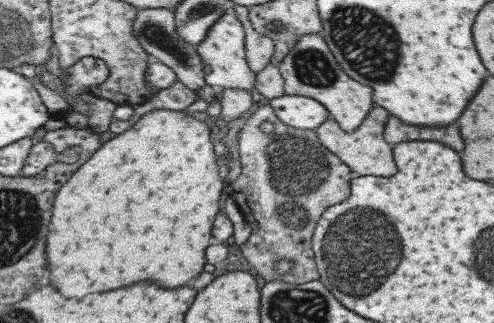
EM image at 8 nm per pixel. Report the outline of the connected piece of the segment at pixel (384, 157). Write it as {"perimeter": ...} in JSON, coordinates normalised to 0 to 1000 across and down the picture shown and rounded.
{"perimeter":[[[759,331],[759,337],[751,337],[747,356],[739,356],[731,387],[725,387],[725,396],[711,406],[711,412],[696,406],[672,362],[654,375],[636,409],[642,415],[644,437],[709,514],[717,542],[791,548],[800,536],[800,505],[791,492],[791,455],[775,437],[775,387],[779,387],[779,375],[783,375],[783,344]]]}

